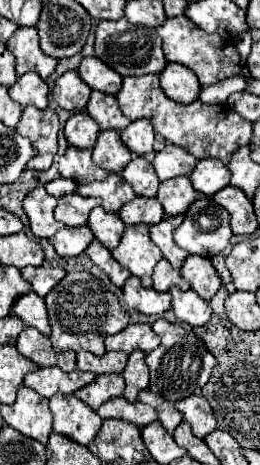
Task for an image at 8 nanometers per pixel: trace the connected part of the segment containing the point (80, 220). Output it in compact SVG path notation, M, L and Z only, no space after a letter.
M76 192L66 194L58 200L56 220L64 226L84 226L88 222L88 214L96 206L100 206L100 198L84 198Z

